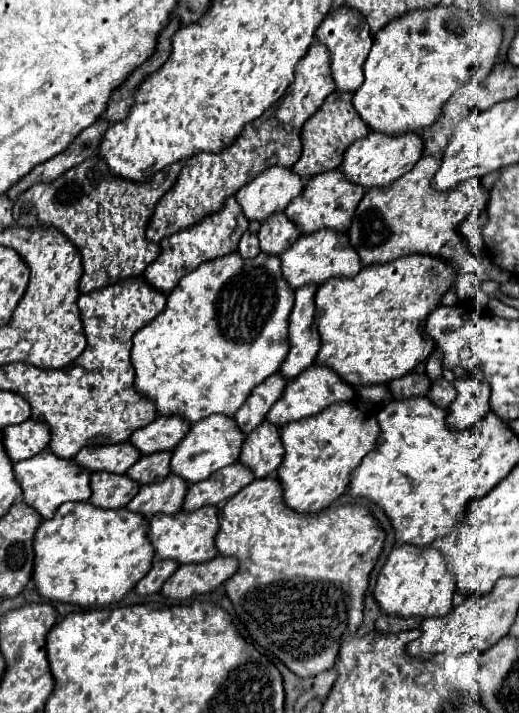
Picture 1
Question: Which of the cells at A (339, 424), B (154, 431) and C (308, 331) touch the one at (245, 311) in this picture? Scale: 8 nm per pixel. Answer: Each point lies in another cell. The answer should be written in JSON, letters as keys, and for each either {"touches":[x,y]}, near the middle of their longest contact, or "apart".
{"A":"apart","B":{"touches":[176,414]},"C":{"touches":[287,331]}}

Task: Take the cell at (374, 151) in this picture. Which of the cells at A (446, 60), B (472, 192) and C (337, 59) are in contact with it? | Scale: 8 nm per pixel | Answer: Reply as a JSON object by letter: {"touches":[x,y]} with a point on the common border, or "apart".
{"A":{"touches":[394,134]},"B":{"touches":[397,177]},"C":"apart"}

